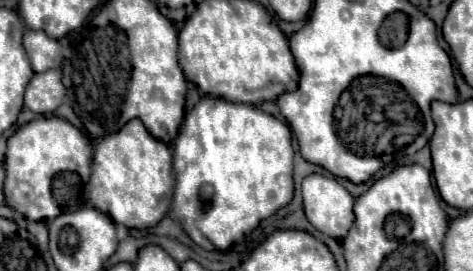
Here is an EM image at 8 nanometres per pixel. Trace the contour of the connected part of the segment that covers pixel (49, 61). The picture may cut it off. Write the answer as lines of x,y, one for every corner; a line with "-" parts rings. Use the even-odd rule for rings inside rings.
27,29
23,35
23,45
35,73
61,67
61,61
63,61
61,45
59,41
47,37
43,31

